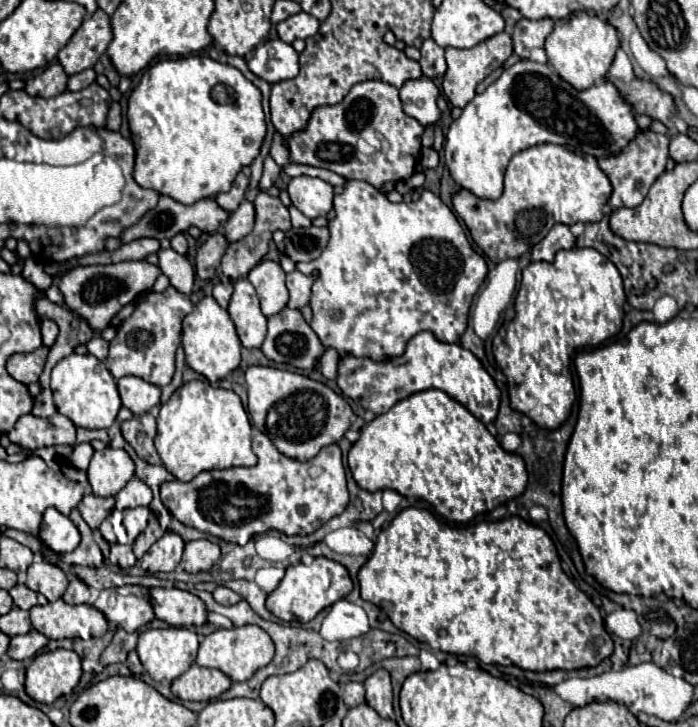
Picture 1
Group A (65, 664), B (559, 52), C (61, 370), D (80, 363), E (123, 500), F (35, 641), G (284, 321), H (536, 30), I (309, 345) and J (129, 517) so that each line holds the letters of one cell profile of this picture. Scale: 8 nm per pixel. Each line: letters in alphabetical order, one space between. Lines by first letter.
A
B
C D
E
F
G I
H
J

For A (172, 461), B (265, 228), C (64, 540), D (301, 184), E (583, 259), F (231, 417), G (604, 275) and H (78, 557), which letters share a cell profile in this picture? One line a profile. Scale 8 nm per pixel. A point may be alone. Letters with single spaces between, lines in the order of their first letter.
A F
B
C
D
E G
H

